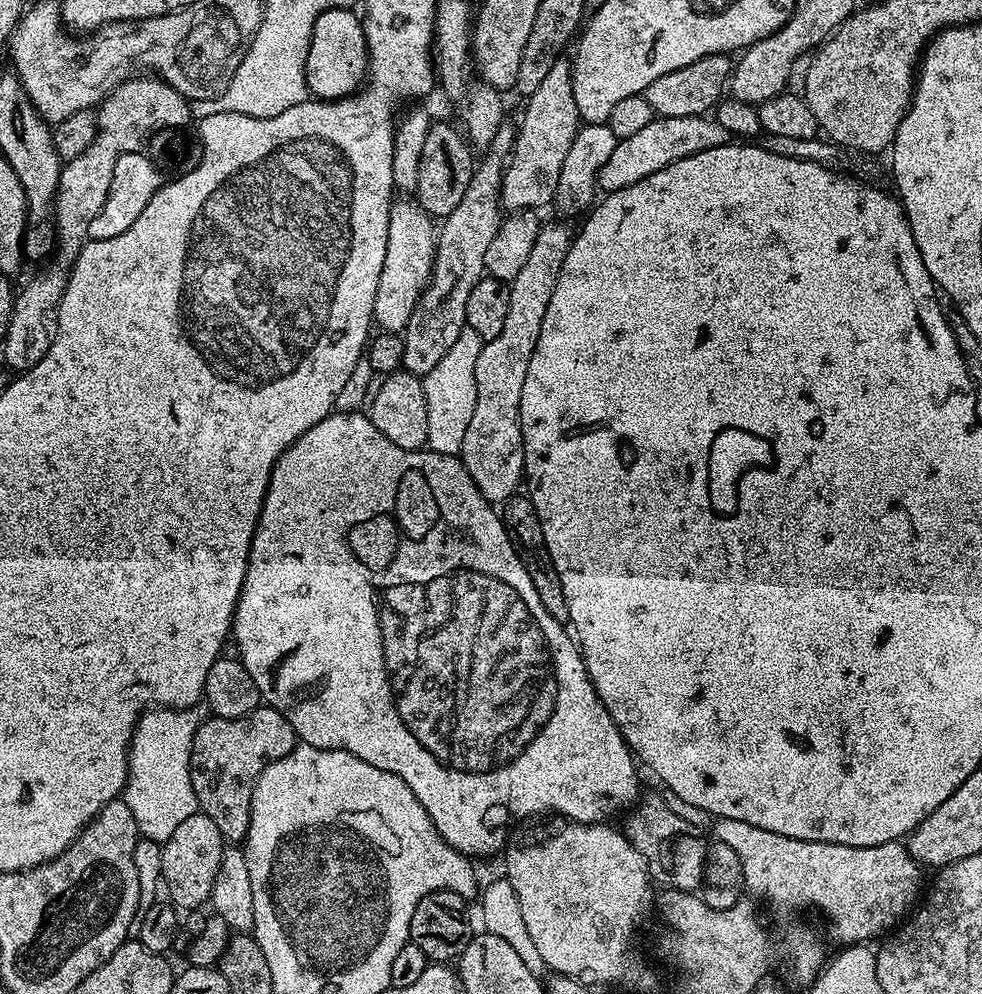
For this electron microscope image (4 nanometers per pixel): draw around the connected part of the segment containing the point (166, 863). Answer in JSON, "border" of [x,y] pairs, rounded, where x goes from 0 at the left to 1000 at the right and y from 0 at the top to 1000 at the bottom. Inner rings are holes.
{"border":[[[200,816],[177,834],[171,845],[166,846],[164,855],[165,889],[171,892],[170,904],[180,914],[207,914],[216,900],[217,887],[224,876],[224,867],[228,861],[230,846],[222,835],[218,823],[209,817]]]}

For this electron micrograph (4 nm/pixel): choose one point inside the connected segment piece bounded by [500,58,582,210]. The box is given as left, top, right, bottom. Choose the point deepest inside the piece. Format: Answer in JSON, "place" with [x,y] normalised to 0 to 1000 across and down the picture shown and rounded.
{"place":[560,123]}

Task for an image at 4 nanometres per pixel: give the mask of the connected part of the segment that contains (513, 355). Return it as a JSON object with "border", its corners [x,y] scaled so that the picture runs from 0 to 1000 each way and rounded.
{"border":[[[555,224],[550,229],[540,249],[540,258],[517,290],[515,325],[507,340],[490,349],[487,368],[483,368],[487,404],[483,404],[483,418],[479,420],[479,429],[475,429],[467,462],[473,464],[483,489],[487,489],[490,497],[505,509],[526,498],[529,491],[525,490],[529,487],[531,490],[534,483],[534,442],[530,428],[532,384],[536,384],[536,368],[540,368],[552,324],[556,322],[556,308],[563,298],[566,281],[584,240],[584,234],[578,234],[574,225]]]}

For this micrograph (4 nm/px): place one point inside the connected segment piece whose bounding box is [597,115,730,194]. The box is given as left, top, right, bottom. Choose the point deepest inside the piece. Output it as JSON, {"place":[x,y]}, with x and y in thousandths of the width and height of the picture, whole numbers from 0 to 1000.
{"place":[677,141]}

